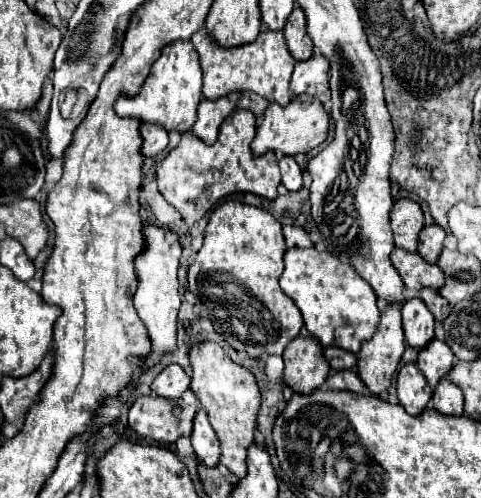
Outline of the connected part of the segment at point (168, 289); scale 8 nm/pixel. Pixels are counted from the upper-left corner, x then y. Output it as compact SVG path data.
M145 225L145 251L137 257L135 269L139 275L139 287L133 297L135 309L143 323L149 329L153 351L155 353L171 353L177 345L177 311L179 311L179 293L177 293L177 267L181 257L181 245L173 231L167 227Z

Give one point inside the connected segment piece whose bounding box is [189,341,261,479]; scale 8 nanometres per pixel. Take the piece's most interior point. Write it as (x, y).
(228, 392)

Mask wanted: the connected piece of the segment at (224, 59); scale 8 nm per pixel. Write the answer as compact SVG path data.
M197 31L191 37L191 43L201 59L205 99L219 99L233 91L253 91L277 105L287 105L291 101L289 79L295 61L287 51L285 37L281 31L261 31L253 43L231 47L231 49L223 49L215 45L205 31Z

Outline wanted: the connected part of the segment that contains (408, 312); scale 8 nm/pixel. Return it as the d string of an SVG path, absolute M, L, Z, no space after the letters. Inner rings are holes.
M419 297L407 299L401 307L405 341L413 349L423 349L435 337L435 321L431 311Z

